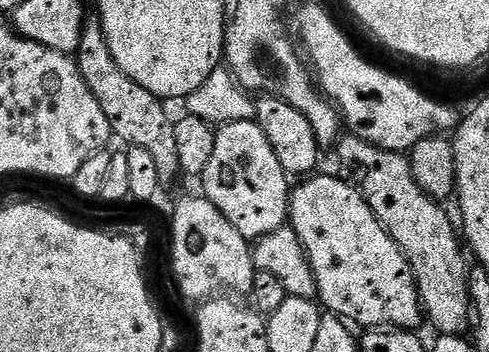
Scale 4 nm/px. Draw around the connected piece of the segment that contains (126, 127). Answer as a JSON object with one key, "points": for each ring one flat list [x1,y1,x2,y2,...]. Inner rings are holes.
{"points":[[88,18,83,29,81,45,73,58,81,69,81,77,85,77,85,85,89,85,93,97,97,97,102,111,105,112,112,136,116,140,120,139,128,148,145,149,153,157,163,185,170,186,174,175,180,174,172,116,167,116,167,111,163,108,166,107,164,100,149,93,149,89,141,89,141,85,137,85,133,77,125,74,117,65,117,61,113,61,113,53,109,53,103,25,98,18]]}

